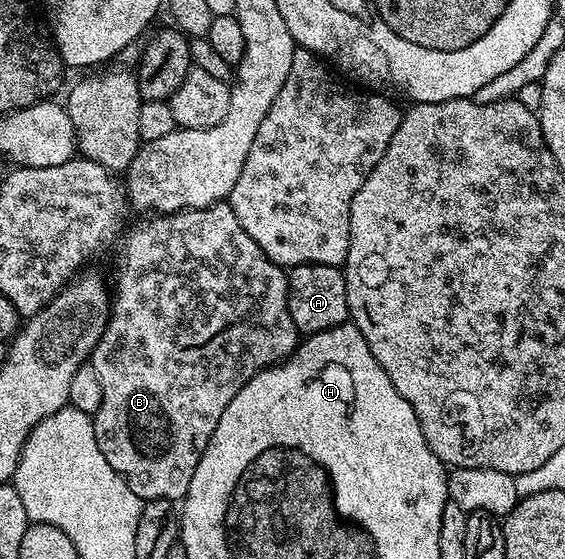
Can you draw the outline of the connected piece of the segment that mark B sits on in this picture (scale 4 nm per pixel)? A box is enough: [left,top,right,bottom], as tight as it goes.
[91,203,299,502]

